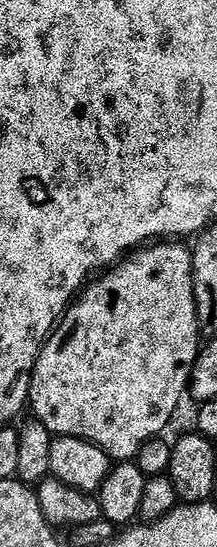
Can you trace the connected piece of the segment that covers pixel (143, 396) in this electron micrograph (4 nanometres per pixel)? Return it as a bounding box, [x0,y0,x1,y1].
[29,242,199,462]

